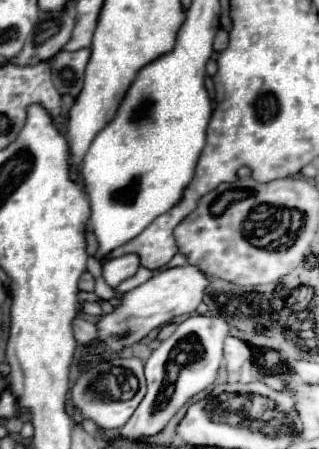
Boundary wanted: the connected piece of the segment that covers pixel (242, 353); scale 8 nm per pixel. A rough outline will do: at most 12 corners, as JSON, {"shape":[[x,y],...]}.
{"shape":[[228,336],[224,344],[226,370],[234,372],[250,360],[250,344]]}

